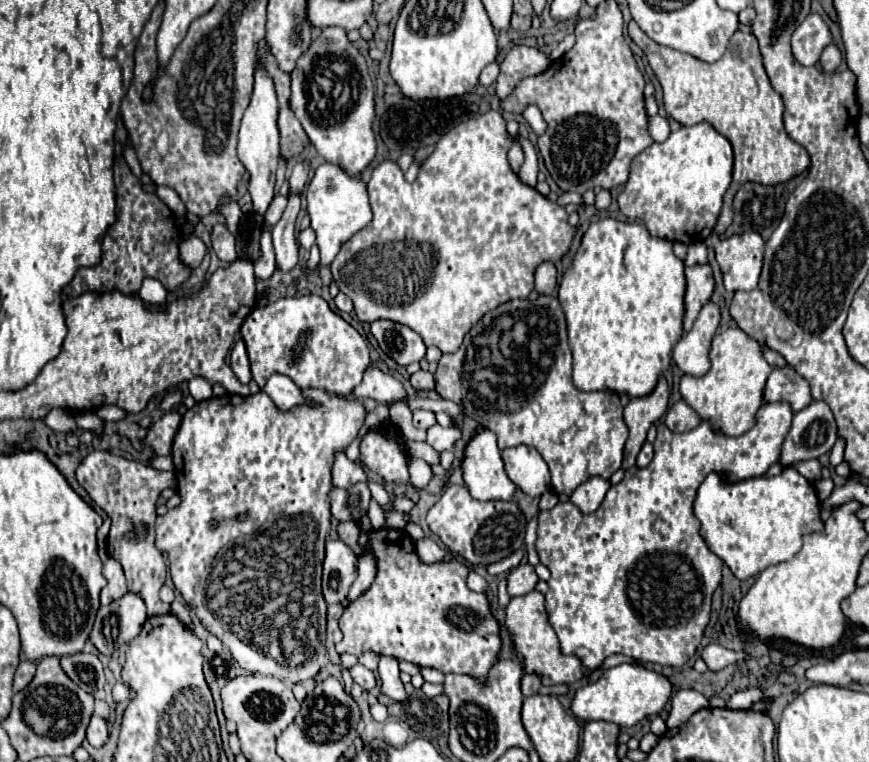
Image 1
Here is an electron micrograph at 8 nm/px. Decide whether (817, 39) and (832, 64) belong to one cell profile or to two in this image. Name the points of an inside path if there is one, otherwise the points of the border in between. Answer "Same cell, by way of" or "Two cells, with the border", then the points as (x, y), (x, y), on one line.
Two cells, with the border (818, 66), (820, 56), (822, 55), (824, 48), (826, 48), (826, 46), (829, 46), (831, 43), (834, 42)

